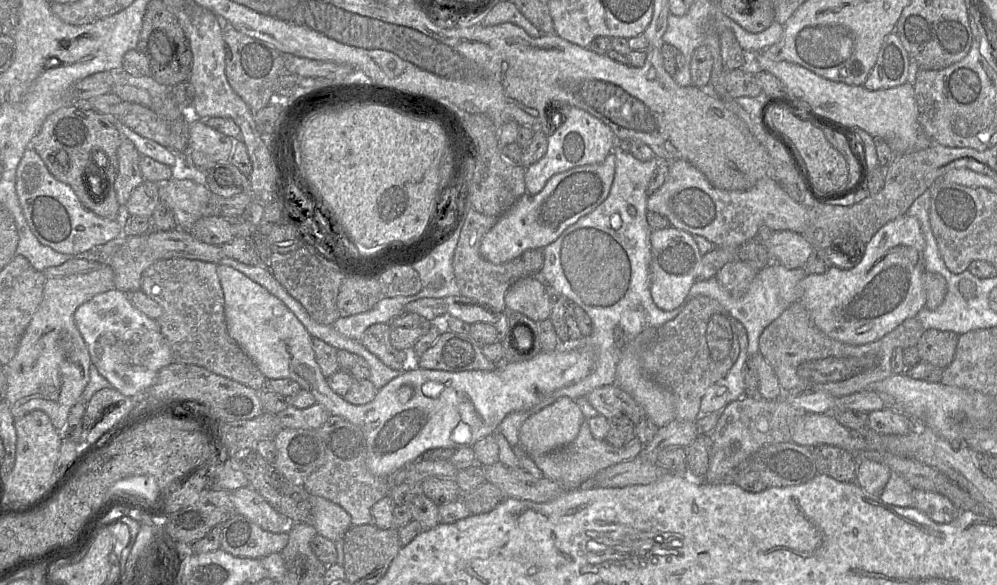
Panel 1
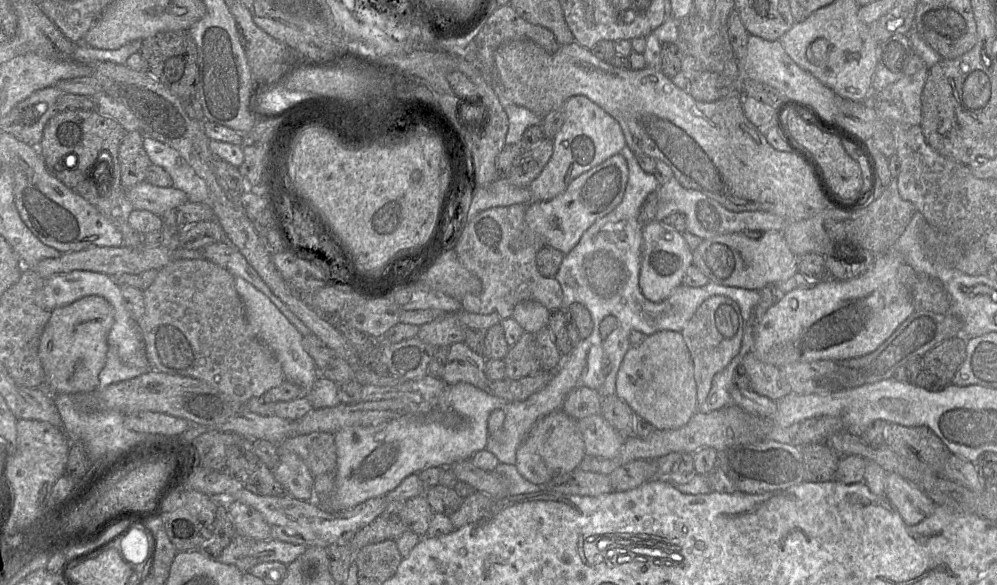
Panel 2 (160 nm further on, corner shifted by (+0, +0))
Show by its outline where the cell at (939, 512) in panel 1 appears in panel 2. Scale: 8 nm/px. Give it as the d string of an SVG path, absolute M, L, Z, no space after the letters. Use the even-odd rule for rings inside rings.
M887 473L885 496L907 525L916 525L929 517L936 505L918 486L896 473Z

